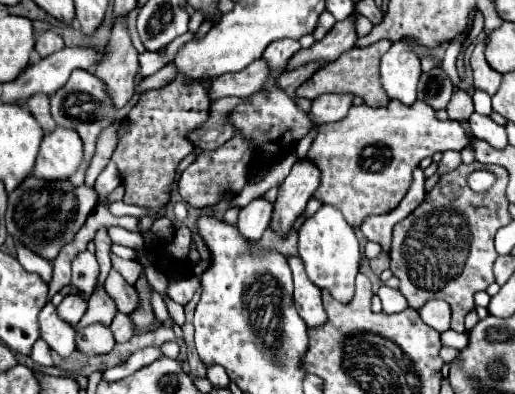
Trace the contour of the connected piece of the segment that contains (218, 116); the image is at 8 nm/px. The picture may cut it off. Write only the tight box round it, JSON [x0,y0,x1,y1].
[187,97,247,149]

